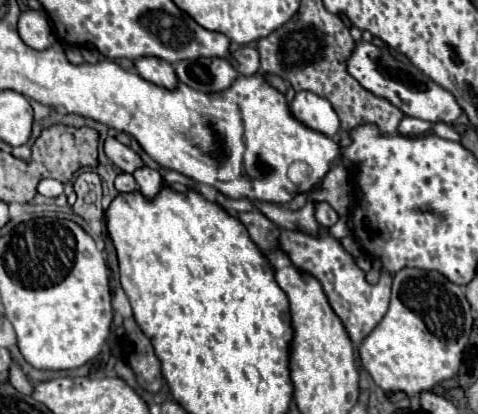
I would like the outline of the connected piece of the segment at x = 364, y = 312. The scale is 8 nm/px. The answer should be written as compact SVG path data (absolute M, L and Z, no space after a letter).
M323 228L319 230L319 236L283 230L279 244L289 254L291 262L299 270L313 274L321 282L321 286L329 298L329 304L335 310L335 314L341 318L343 326L347 328L351 342L361 344L363 338L371 334L371 330L379 324L379 320L385 316L385 312L389 308L389 296L391 296L389 274L381 274L377 284L367 284L365 272L361 272L357 268L353 256L349 252L345 252L345 248L333 236L329 236L327 230L323 230Z

